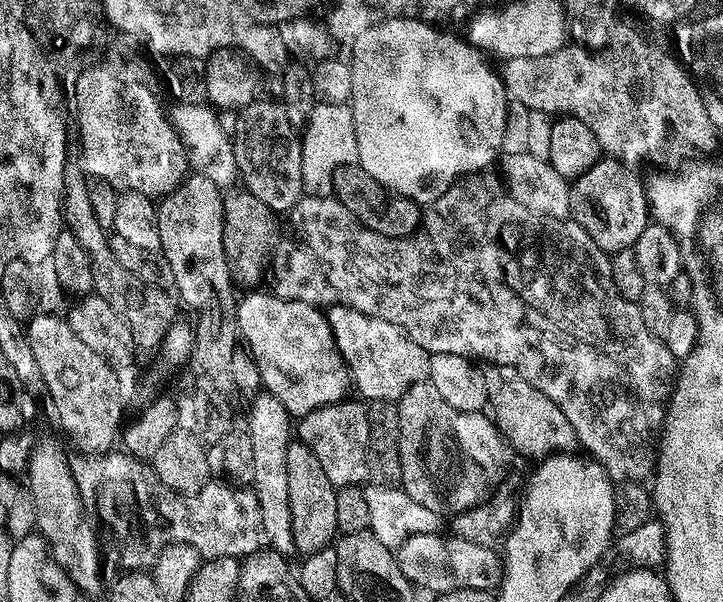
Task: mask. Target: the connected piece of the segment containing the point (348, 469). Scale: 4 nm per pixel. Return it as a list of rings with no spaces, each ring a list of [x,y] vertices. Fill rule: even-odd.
[[[345,398],[339,404],[327,404],[315,408],[310,414],[299,417],[298,440],[318,458],[319,465],[330,478],[333,488],[363,485],[368,475],[368,443],[370,422],[367,407],[359,399]]]

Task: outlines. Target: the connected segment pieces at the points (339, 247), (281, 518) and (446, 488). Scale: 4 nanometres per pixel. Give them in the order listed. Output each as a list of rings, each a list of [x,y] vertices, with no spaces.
[[[473,174],[471,176],[462,176],[456,183],[449,186],[446,194],[442,194],[438,199],[432,201],[423,209],[420,217],[420,226],[410,236],[387,236],[386,234],[378,234],[374,230],[370,230],[359,220],[354,214],[350,214],[350,210],[346,210],[346,206],[342,206],[342,202],[338,202],[336,197],[330,196],[310,196],[304,194],[292,210],[287,213],[288,233],[283,233],[282,239],[277,243],[275,253],[270,265],[270,280],[272,276],[271,291],[278,298],[283,300],[301,300],[307,304],[315,304],[317,306],[331,306],[341,304],[344,308],[353,308],[367,316],[374,318],[382,318],[382,322],[390,322],[394,326],[402,329],[406,335],[414,342],[418,342],[418,346],[422,346],[422,350],[426,350],[429,354],[458,354],[466,356],[473,361],[488,360],[489,365],[501,364],[502,366],[510,366],[514,370],[518,370],[518,374],[522,374],[522,378],[526,378],[526,382],[530,382],[530,386],[534,386],[534,390],[542,390],[542,394],[546,394],[546,398],[550,398],[550,402],[554,402],[562,410],[562,414],[566,414],[566,418],[570,422],[570,426],[574,426],[576,431],[576,439],[581,449],[585,448],[587,455],[595,460],[597,464],[601,464],[606,470],[606,474],[614,482],[644,482],[653,475],[658,459],[658,437],[660,429],[664,427],[664,414],[669,396],[672,395],[672,385],[678,375],[678,361],[670,354],[670,350],[664,345],[663,339],[657,338],[654,334],[650,334],[650,330],[646,330],[646,322],[642,322],[642,314],[637,301],[622,298],[622,294],[618,294],[618,290],[612,287],[612,261],[609,253],[603,252],[596,245],[594,238],[590,238],[590,234],[586,234],[586,230],[582,230],[582,226],[578,226],[576,221],[571,218],[549,218],[546,216],[535,216],[532,212],[528,212],[522,206],[518,206],[518,202],[514,202],[514,198],[508,195],[508,189],[504,187],[501,179],[496,175],[489,174]]]
[[[260,390],[251,397],[252,409],[248,412],[246,431],[251,444],[254,445],[254,478],[252,484],[256,497],[260,499],[260,509],[264,515],[264,533],[269,545],[281,554],[293,551],[292,527],[290,526],[290,508],[288,498],[288,483],[286,482],[286,450],[294,436],[294,420],[288,415],[286,406],[274,398],[267,390]]]
[[[427,382],[410,386],[396,409],[402,458],[400,484],[418,506],[426,506],[434,514],[466,512],[487,501],[503,482],[514,453],[491,415],[446,406],[442,394]]]

